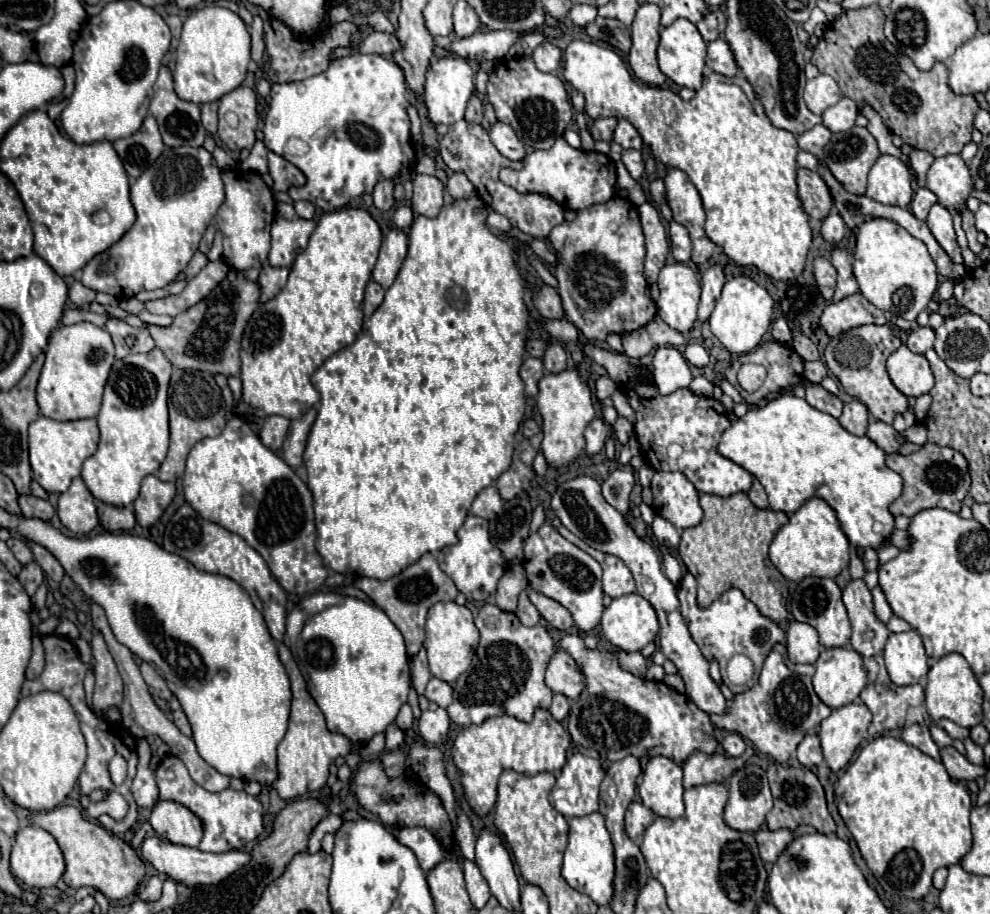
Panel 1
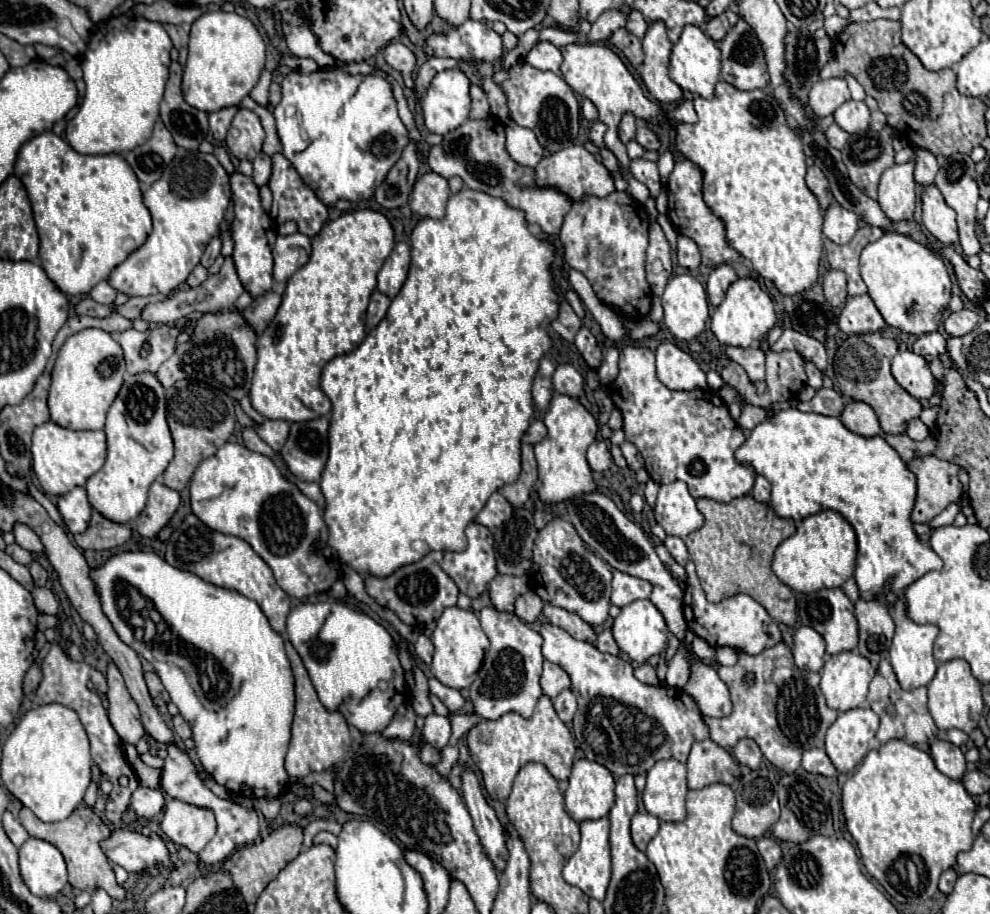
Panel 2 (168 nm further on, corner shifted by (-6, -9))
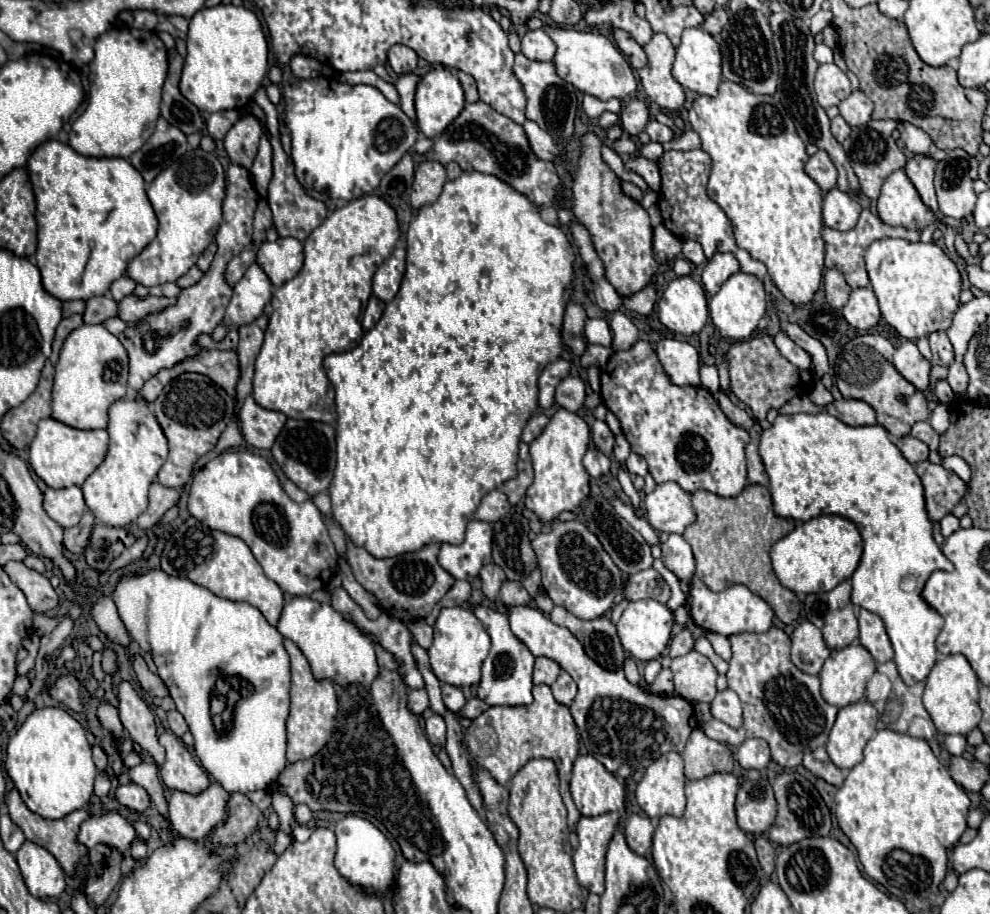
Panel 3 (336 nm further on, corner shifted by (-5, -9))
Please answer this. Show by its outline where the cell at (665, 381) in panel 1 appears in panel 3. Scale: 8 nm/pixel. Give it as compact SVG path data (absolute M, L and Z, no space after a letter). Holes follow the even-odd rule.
M661 339L657 343L657 357L665 371L665 375L671 379L673 385L679 387L699 387L701 377L701 359L693 345L677 339Z

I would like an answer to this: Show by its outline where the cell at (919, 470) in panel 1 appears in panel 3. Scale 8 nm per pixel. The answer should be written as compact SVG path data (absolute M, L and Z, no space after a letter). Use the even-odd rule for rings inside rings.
M921 461L915 465L915 473L921 477L925 489L925 507L931 521L941 521L953 511L953 507L965 495L965 483L943 465Z

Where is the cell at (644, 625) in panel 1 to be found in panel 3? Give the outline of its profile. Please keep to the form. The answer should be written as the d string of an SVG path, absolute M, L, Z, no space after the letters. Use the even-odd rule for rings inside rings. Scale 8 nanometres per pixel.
M631 601L617 623L617 633L623 649L637 661L657 659L671 639L671 629L673 629L673 613L659 601Z

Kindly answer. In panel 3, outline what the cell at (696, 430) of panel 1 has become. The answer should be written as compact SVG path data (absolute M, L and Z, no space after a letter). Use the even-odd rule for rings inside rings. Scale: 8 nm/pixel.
M637 341L631 349L619 351L619 353L613 353L613 355L611 355L611 359L607 361L607 365L601 369L601 397L603 397L603 403L607 405L607 409L613 411L613 413L619 417L623 435L627 437L627 441L629 441L629 445L631 445L631 451L637 453L637 455L641 455L641 457L647 461L649 473L653 475L653 479L655 479L657 483L675 481L675 483L679 483L687 493L695 493L697 489L705 489L705 491L711 491L711 493L721 495L721 497L737 497L737 495L745 489L745 485L747 485L747 459L745 459L745 447L747 447L749 441L751 441L749 433L747 433L745 429L733 425L733 423L725 417L725 413L721 411L719 403L717 403L715 397L709 393L709 389L705 389L705 387L677 387L677 385L673 385L673 383L665 377L661 365L659 365L659 361L657 361L655 349L653 349L647 341Z

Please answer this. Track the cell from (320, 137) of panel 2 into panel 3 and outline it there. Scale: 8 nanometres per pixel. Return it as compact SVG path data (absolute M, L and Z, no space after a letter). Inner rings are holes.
M327 77L299 79L283 85L285 101L285 125L291 135L291 159L295 163L295 175L305 189L327 191L333 199L353 201L371 193L381 177L407 153L417 141L417 129L399 105L393 105L373 85L347 85Z

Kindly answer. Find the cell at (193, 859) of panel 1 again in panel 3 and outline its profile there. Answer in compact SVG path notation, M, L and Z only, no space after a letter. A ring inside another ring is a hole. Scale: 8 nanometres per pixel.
M107 813L107 815L93 815L81 825L79 841L93 849L99 843L105 843L111 849L117 849L121 855L127 855L131 851L133 841L137 839L135 827L123 819L119 813Z

